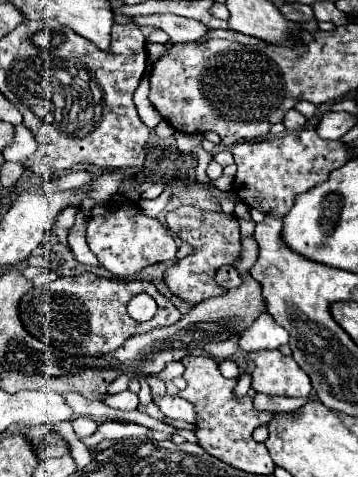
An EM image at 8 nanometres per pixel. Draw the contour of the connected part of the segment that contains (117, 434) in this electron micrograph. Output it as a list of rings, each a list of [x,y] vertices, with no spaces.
[[[107,421],[107,423],[99,425],[99,429],[97,429],[91,437],[81,439],[81,441],[87,445],[89,453],[93,455],[95,447],[97,447],[103,439],[123,439],[123,437],[135,439],[135,437],[147,437],[149,431],[151,431],[151,429],[147,429],[147,427],[143,427],[143,425],[137,425],[137,423],[135,423],[135,425],[121,425],[121,423],[117,423],[117,421]]]

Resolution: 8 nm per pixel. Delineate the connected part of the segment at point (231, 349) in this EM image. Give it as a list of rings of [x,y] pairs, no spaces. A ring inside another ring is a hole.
[[[229,339],[229,341],[221,341],[221,343],[215,343],[215,345],[207,345],[207,353],[215,359],[229,359],[231,355],[235,355],[239,349],[239,343],[235,339]]]

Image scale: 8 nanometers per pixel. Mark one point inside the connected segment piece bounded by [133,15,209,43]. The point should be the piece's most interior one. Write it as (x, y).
(180, 29)

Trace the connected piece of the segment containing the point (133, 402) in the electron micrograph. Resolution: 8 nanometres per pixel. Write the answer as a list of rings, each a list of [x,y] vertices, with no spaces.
[[[129,389],[123,391],[123,393],[107,395],[105,405],[113,407],[113,409],[119,409],[119,411],[133,411],[133,409],[137,409],[137,395],[131,393]]]

